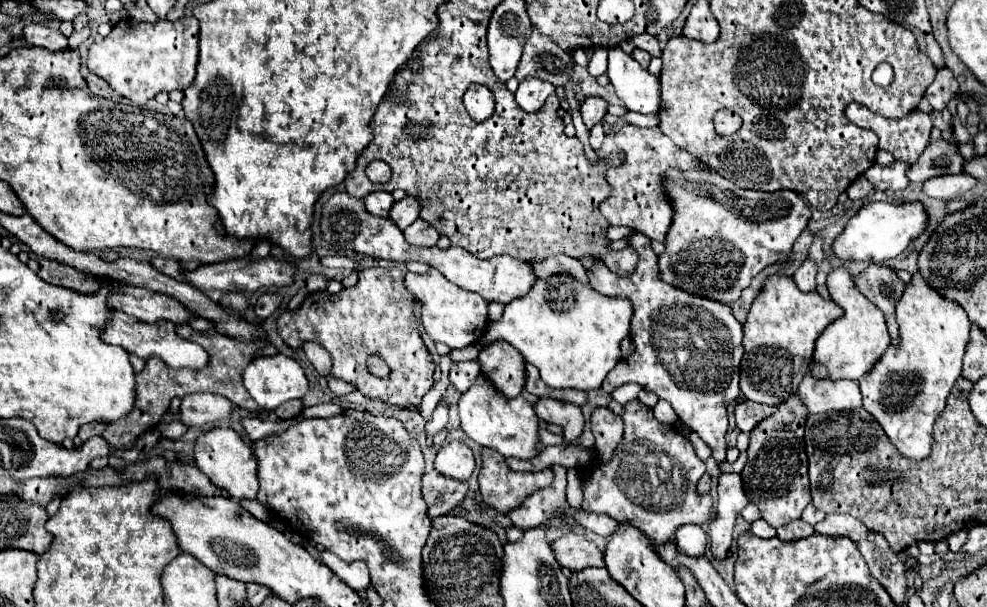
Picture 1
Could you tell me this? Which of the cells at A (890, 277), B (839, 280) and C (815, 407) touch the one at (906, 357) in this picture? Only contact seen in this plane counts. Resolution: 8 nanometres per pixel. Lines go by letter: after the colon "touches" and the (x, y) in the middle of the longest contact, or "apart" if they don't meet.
A: touches (896, 320)
B: touches (876, 364)
C: touches (860, 393)

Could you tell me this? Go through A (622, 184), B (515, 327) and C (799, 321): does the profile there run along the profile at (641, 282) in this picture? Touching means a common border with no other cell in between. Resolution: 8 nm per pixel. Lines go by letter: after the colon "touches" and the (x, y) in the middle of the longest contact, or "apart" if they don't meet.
A: touches (644, 234)
B: touches (617, 297)
C: touches (739, 378)

